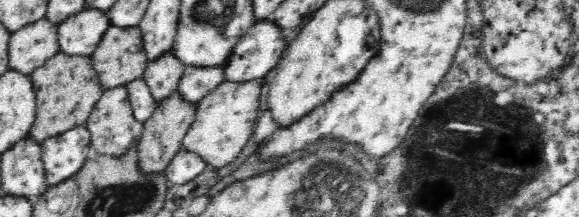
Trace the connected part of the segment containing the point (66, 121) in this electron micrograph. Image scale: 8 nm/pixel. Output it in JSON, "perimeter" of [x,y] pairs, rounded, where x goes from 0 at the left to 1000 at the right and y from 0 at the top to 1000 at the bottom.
{"perimeter":[[[111,244],[93,253],[76,309],[60,318],[52,346],[60,429],[60,553],[52,585],[50,636],[62,659],[102,613],[111,613],[128,576],[149,571],[154,521],[178,438],[152,263],[114,263]]]}

